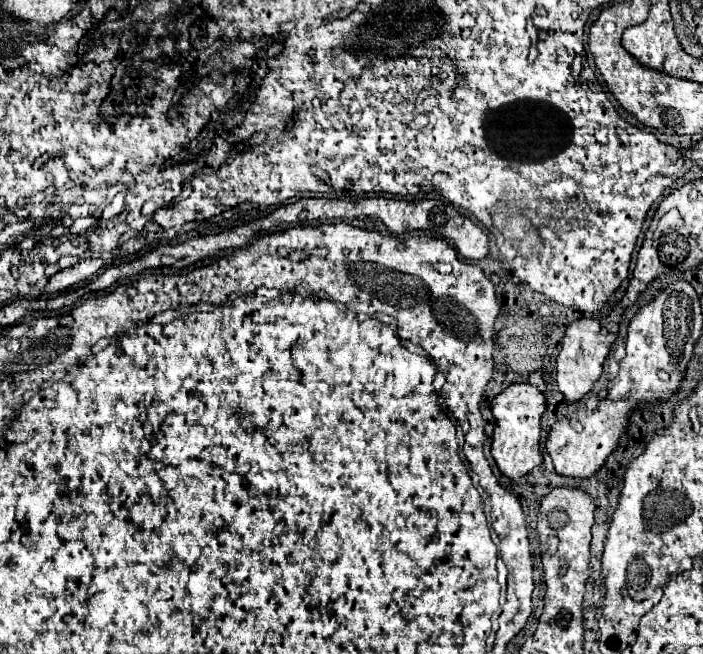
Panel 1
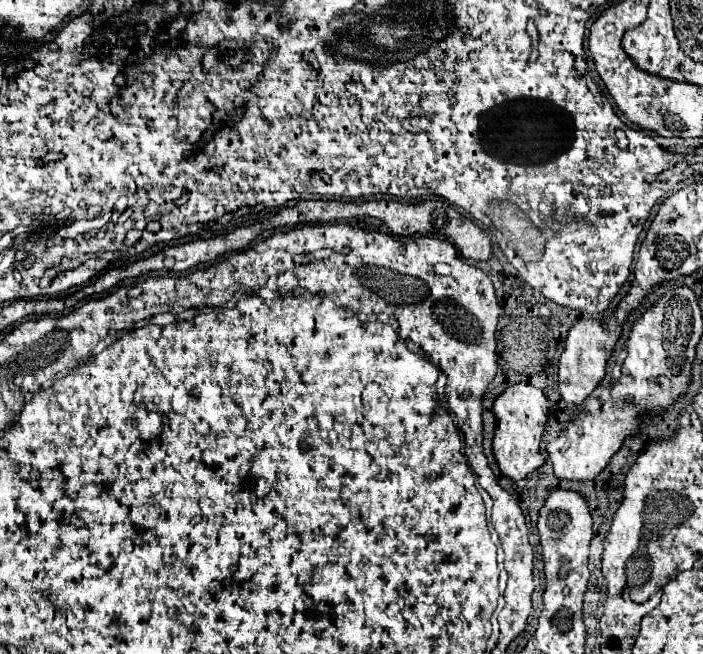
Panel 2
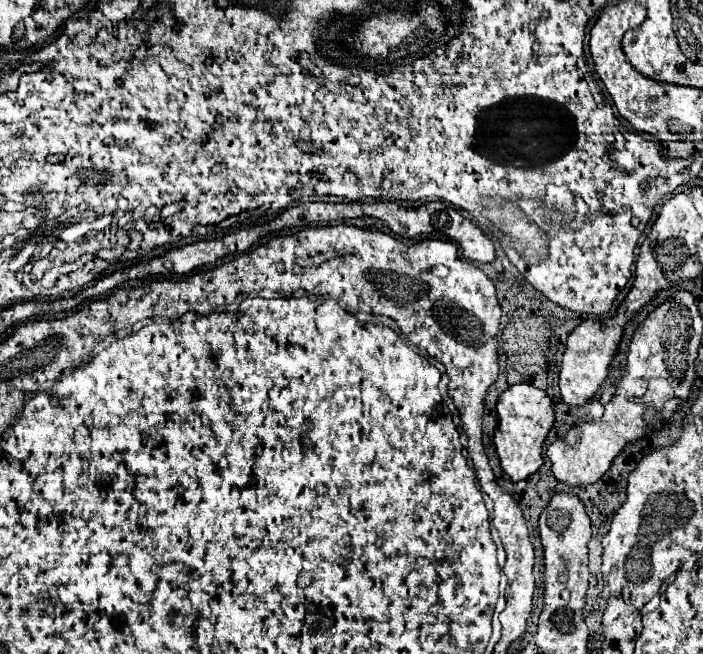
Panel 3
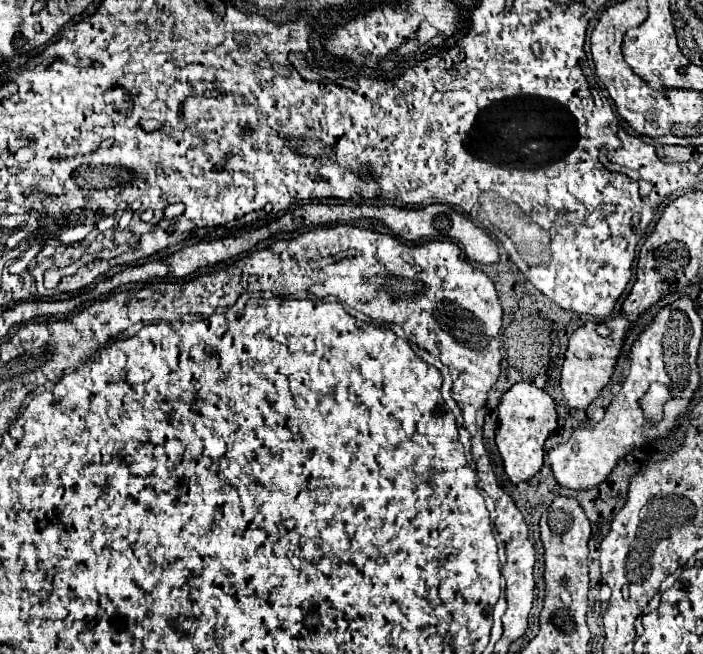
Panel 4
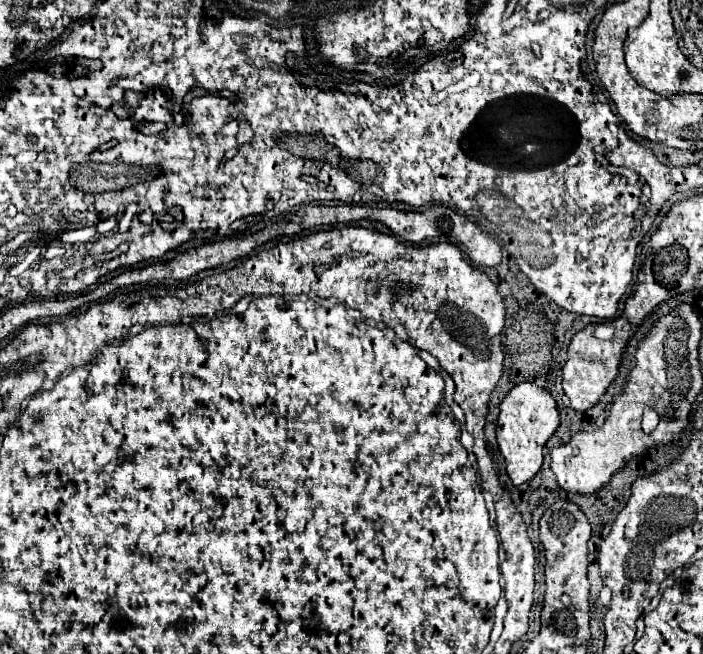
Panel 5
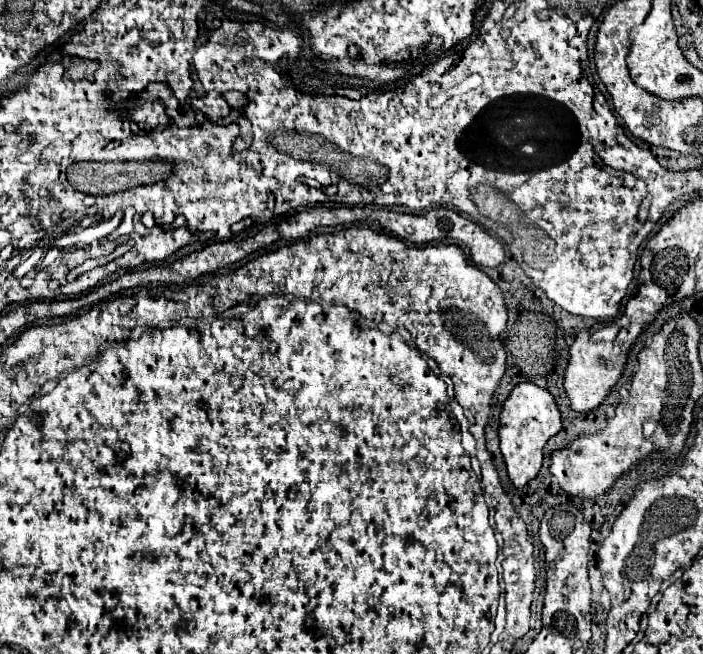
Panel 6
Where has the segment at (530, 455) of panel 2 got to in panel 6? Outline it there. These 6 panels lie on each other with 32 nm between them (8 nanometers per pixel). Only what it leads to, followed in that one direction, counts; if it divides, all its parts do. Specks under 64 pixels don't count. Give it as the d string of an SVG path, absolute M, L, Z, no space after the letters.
M522 382L510 392L508 400L502 406L498 434L508 476L516 488L524 488L532 478L538 476L542 466L542 448L552 436L560 432L560 428L562 428L560 410L556 406L554 396L548 390L538 388L532 382Z

